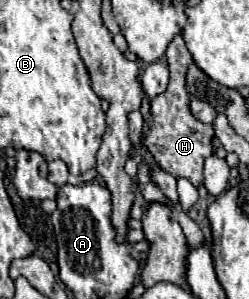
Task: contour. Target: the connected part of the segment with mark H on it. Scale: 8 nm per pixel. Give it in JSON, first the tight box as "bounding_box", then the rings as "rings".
{"bounding_box":[144,34,214,186],"rings":[[[176,34],[176,38],[170,42],[166,50],[166,62],[170,70],[170,84],[166,92],[156,96],[152,100],[152,128],[148,130],[148,136],[144,138],[146,148],[154,156],[154,160],[170,172],[174,178],[188,178],[194,186],[202,184],[202,166],[204,160],[214,152],[212,140],[214,140],[214,128],[210,124],[198,122],[190,108],[188,108],[188,92],[186,92],[186,70],[192,64],[192,56],[182,40],[182,34]]]}

